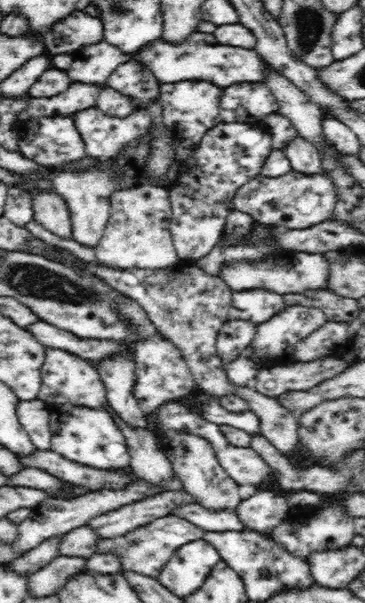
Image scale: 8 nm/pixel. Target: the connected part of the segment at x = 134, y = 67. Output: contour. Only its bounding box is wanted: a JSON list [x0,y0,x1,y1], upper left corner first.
[107,60,159,110]

